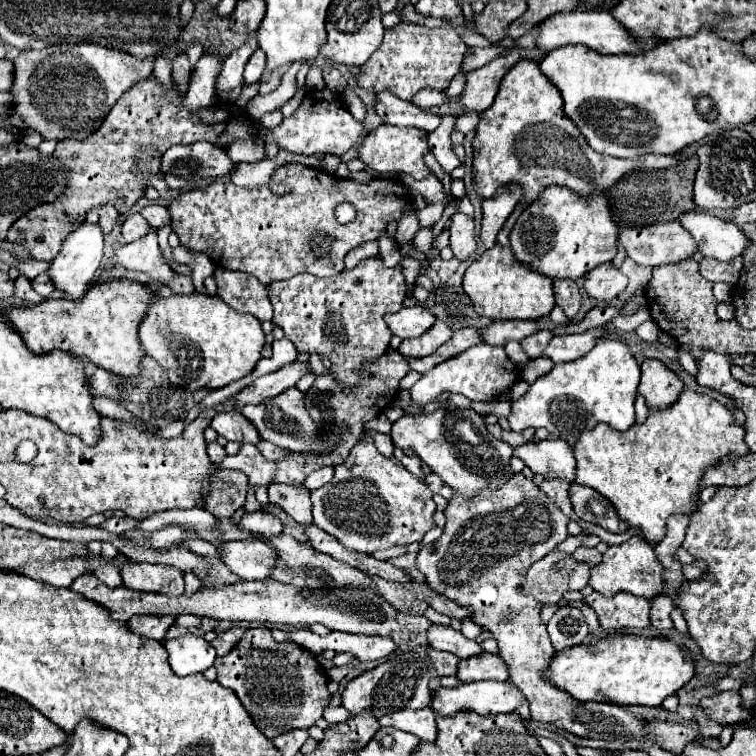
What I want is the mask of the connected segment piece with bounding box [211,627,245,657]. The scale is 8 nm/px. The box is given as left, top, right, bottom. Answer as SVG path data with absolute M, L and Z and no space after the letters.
M231 627L229 631L219 633L219 635L211 641L211 645L215 647L217 655L223 657L223 655L227 655L227 653L229 653L229 651L231 651L239 641L241 641L243 633L245 633L245 629L241 629L241 627Z

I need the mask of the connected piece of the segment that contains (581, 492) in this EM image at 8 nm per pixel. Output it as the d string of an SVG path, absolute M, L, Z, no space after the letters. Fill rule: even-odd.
M573 483L569 487L569 497L571 497L573 511L577 513L577 517L589 519L589 521L601 525L603 529L607 529L611 533L627 531L627 525L623 521L619 521L619 515L615 513L615 507L595 489Z

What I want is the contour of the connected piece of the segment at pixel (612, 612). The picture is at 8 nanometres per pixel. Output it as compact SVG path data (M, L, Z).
M591 593L585 599L591 609L597 613L603 631L619 631L625 627L651 627L649 621L649 599L635 597L629 593L619 593L615 597L603 597Z

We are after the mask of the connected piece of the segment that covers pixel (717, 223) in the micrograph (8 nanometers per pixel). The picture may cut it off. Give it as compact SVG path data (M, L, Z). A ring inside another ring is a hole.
M689 211L679 217L679 223L697 241L699 251L705 257L717 261L731 261L735 257L743 257L747 247L751 245L747 235L727 219Z

